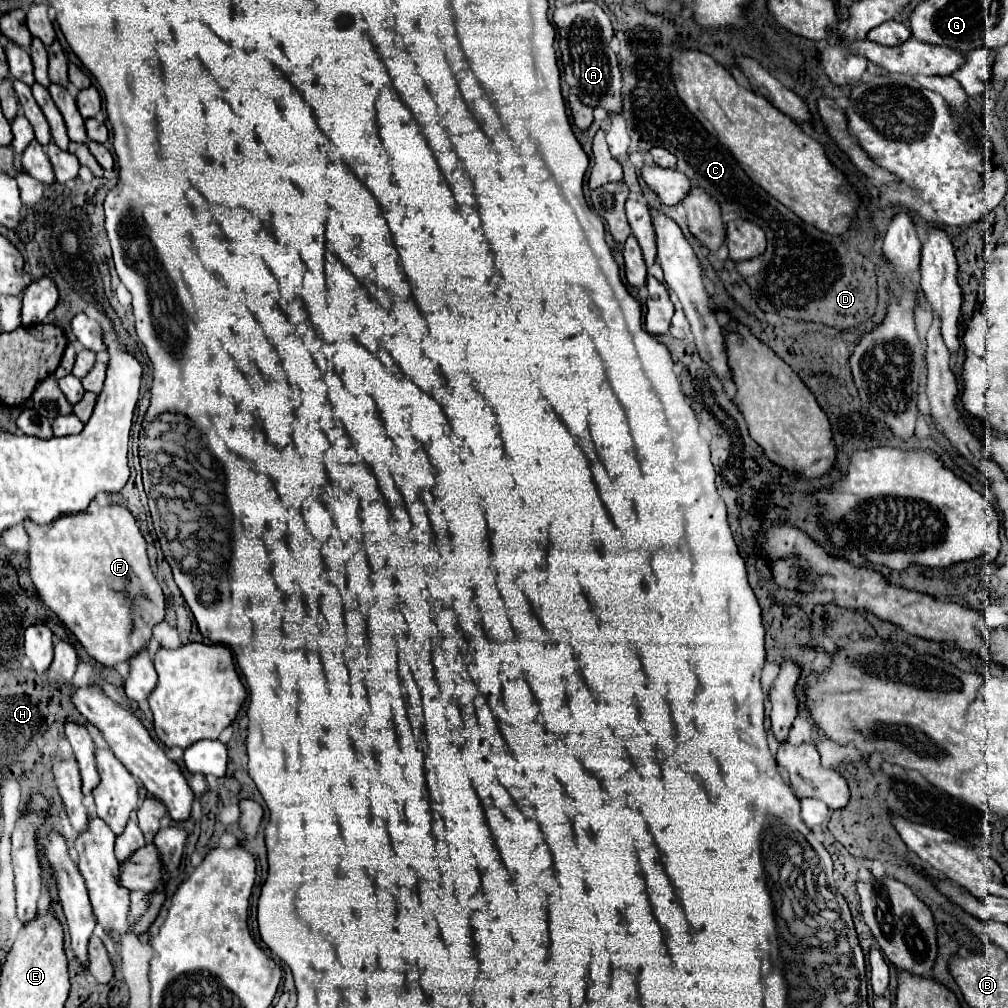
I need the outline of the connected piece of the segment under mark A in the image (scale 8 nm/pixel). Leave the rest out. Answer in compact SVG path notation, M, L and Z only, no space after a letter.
M578 1L572 5L558 7L552 19L558 31L566 83L576 89L576 95L588 107L604 107L610 113L620 111L622 109L620 67L618 67L618 57L610 47L610 41L614 37L614 27L610 17L604 13L604 9L598 3Z

